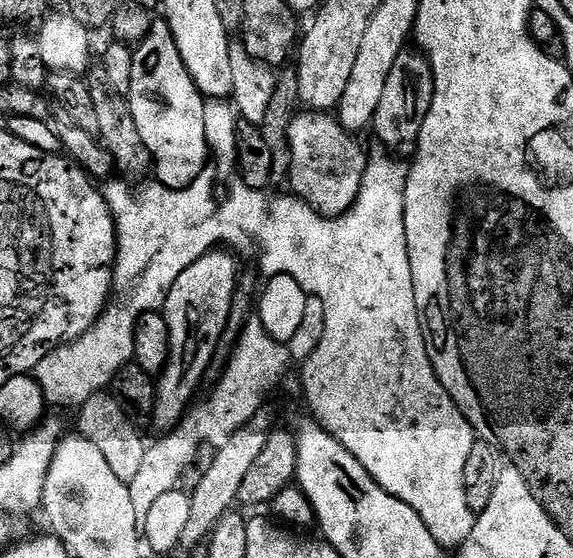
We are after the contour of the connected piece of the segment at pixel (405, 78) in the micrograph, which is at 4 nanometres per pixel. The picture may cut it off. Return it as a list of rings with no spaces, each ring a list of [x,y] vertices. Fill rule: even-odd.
[[[414,48],[400,51],[387,75],[385,89],[370,125],[380,143],[388,148],[410,148],[415,145],[433,102],[433,78],[432,68],[422,52]]]

